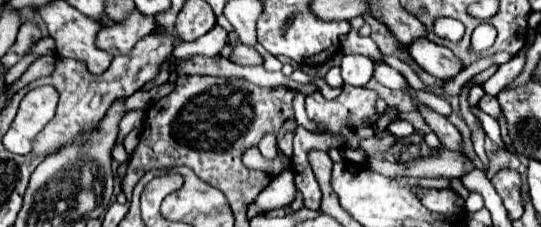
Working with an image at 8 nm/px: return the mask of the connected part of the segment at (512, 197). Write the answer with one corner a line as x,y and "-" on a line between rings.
502,169
492,177
492,185
502,197
504,205
522,205
522,179
514,169

